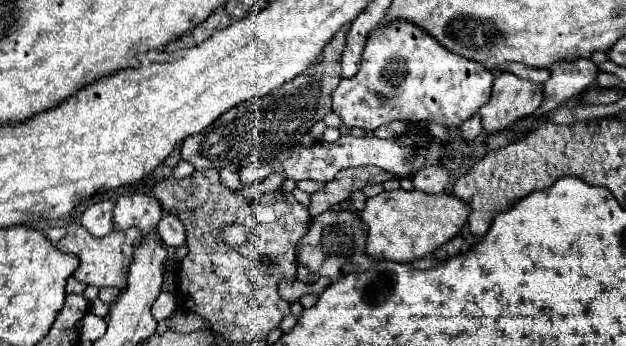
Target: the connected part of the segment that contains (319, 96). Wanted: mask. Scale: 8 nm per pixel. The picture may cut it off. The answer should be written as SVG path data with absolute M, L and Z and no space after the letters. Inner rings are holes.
M346 23L334 39L320 53L320 60L314 61L304 73L296 75L292 81L276 87L266 97L248 99L224 115L220 115L212 125L204 131L186 137L182 143L182 159L192 163L194 169L224 169L224 167L246 167L248 163L264 163L268 159L280 157L294 143L310 131L310 127L324 119L326 113L332 111L330 95L338 87L342 77L340 55L346 45L346 33L350 31L350 23Z

